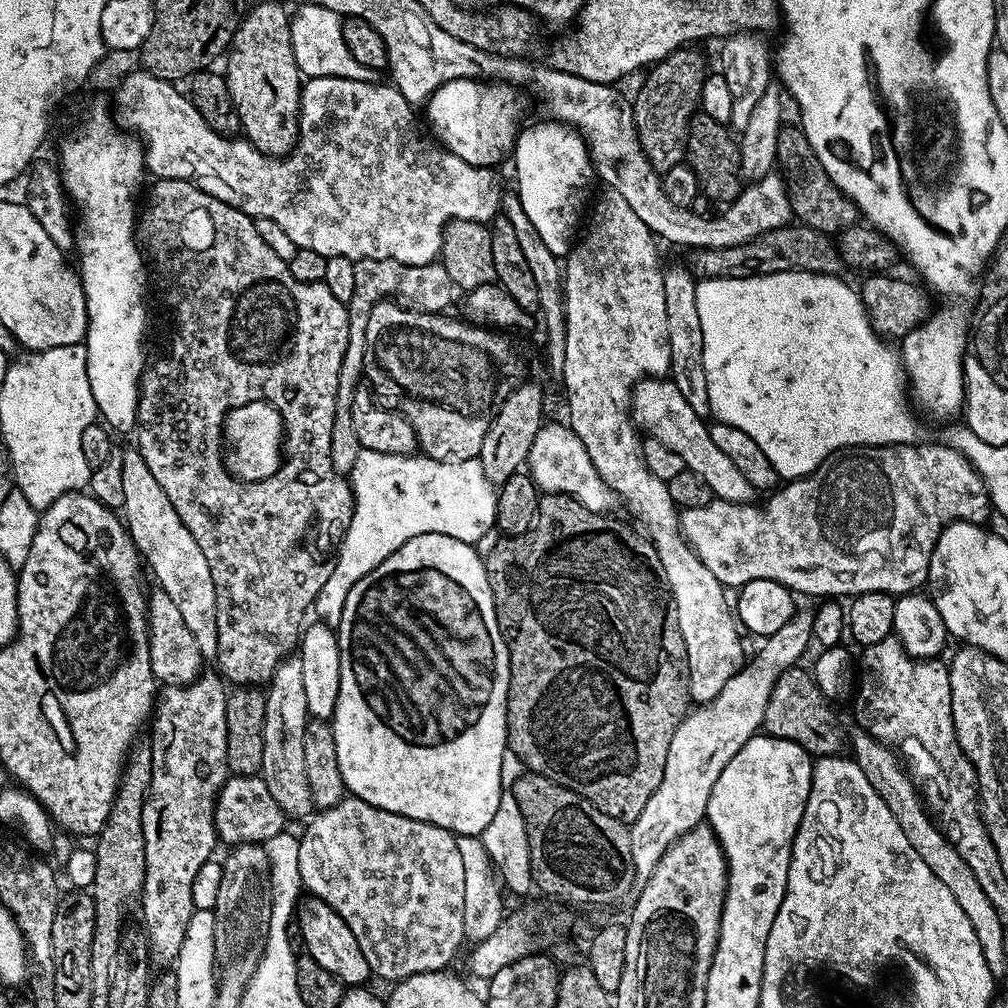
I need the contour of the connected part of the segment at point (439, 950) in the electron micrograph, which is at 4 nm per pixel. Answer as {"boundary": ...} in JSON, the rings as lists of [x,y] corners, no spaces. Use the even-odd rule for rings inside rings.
{"boundary":[[[345,798],[336,803],[333,808],[317,811],[307,821],[308,824],[298,836],[296,851],[298,852],[298,870],[300,871],[300,884],[308,887],[311,895],[322,902],[326,902],[354,930],[354,938],[358,938],[358,946],[362,946],[362,954],[366,958],[369,969],[376,972],[384,980],[399,982],[410,978],[414,974],[423,972],[439,972],[449,967],[448,963],[456,956],[460,943],[465,943],[463,932],[463,911],[465,909],[465,867],[462,866],[461,851],[453,833],[446,831],[442,826],[434,826],[430,822],[422,822],[414,818],[406,818],[402,814],[394,814],[390,810],[382,810],[370,806],[366,802],[355,798]]]}

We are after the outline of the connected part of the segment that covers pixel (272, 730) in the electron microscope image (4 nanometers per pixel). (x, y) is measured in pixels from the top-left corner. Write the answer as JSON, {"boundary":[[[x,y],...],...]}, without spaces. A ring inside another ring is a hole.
{"boundary":[[[299,655],[287,656],[280,661],[266,685],[266,726],[262,742],[262,766],[266,786],[274,794],[274,802],[282,806],[285,817],[313,815],[314,805],[310,794],[310,781],[306,778],[306,742],[304,727],[309,722],[306,706],[306,685],[302,679],[302,662]]]}

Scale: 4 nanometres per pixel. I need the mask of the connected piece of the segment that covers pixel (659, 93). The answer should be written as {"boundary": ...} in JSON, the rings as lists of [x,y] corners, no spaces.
{"boundary":[[[685,46],[677,48],[665,60],[657,60],[651,65],[648,77],[640,88],[636,100],[632,104],[632,117],[636,123],[636,133],[640,139],[642,150],[652,160],[653,164],[661,169],[673,168],[685,163],[688,150],[688,129],[692,127],[692,118],[700,108],[700,95],[706,79],[704,72],[704,56],[695,52],[695,47]]]}

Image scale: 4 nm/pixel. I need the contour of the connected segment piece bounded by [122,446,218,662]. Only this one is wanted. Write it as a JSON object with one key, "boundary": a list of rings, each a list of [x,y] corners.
{"boundary":[[[132,446],[123,449],[124,462],[122,464],[122,494],[124,495],[124,506],[122,509],[122,519],[127,527],[130,538],[136,544],[136,549],[140,551],[143,563],[148,563],[152,567],[152,572],[156,575],[159,591],[170,594],[172,601],[177,604],[178,611],[182,613],[182,619],[186,621],[186,626],[190,629],[190,634],[194,634],[194,642],[198,642],[198,650],[204,655],[205,661],[212,662],[216,659],[218,650],[218,618],[216,617],[216,595],[214,594],[214,578],[210,578],[210,566],[206,566],[206,557],[202,554],[202,546],[194,542],[194,534],[178,518],[178,510],[166,498],[166,490],[158,486],[157,479],[150,472],[146,462],[143,461],[142,454]]]}

